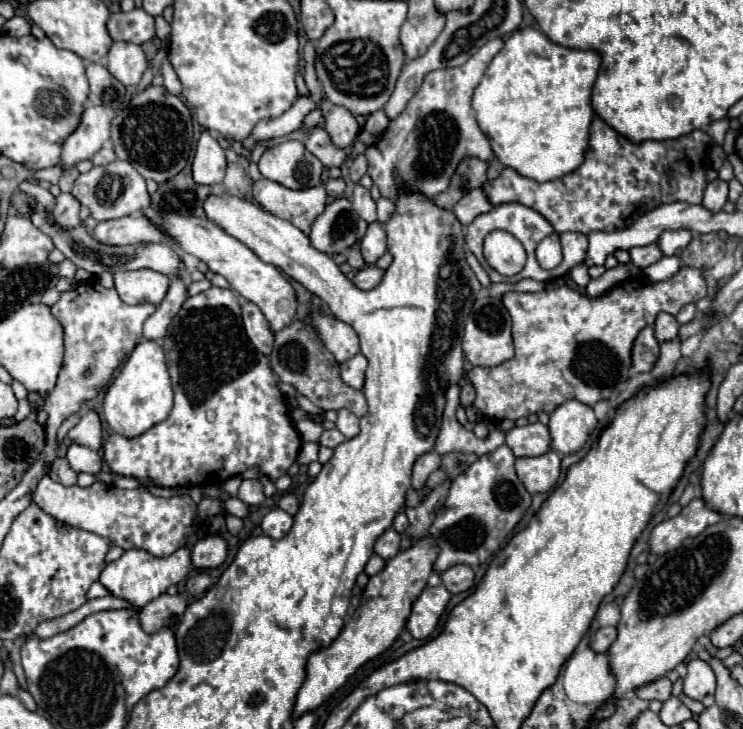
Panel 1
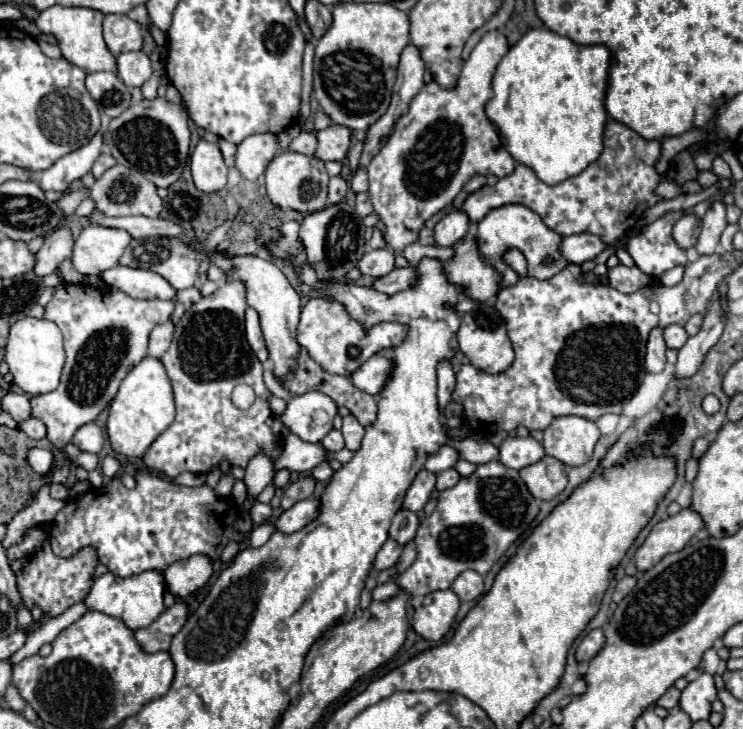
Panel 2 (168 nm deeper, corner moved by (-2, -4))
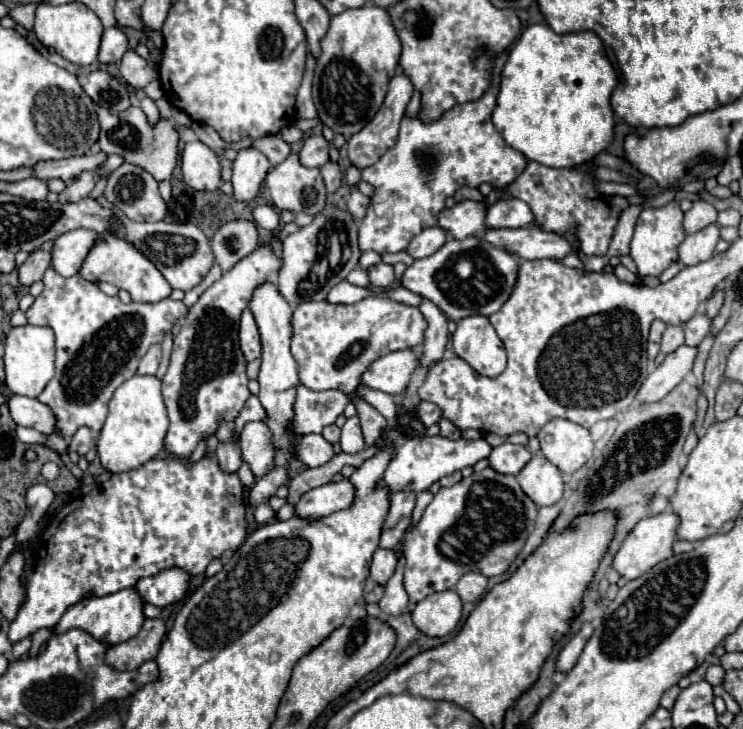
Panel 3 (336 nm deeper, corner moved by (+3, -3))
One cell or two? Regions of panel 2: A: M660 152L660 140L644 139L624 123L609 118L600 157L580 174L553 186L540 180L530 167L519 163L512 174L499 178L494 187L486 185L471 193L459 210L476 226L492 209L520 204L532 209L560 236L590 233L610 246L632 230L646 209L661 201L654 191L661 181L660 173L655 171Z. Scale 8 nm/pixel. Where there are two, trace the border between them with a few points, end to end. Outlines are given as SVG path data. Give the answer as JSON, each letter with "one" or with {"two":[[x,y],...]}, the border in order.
{"A":"one"}

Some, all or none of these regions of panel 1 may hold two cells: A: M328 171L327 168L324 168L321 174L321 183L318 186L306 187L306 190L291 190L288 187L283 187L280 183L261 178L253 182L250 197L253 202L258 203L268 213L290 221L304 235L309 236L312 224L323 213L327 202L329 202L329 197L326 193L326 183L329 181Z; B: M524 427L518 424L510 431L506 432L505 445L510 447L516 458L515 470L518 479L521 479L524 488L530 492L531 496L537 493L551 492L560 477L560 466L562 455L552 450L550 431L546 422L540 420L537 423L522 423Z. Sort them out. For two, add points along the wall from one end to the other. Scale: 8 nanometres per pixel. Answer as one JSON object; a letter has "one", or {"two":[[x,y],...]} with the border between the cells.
{"A":"one","B":{"two":[[551,450],[536,456],[519,456],[517,458]]}}

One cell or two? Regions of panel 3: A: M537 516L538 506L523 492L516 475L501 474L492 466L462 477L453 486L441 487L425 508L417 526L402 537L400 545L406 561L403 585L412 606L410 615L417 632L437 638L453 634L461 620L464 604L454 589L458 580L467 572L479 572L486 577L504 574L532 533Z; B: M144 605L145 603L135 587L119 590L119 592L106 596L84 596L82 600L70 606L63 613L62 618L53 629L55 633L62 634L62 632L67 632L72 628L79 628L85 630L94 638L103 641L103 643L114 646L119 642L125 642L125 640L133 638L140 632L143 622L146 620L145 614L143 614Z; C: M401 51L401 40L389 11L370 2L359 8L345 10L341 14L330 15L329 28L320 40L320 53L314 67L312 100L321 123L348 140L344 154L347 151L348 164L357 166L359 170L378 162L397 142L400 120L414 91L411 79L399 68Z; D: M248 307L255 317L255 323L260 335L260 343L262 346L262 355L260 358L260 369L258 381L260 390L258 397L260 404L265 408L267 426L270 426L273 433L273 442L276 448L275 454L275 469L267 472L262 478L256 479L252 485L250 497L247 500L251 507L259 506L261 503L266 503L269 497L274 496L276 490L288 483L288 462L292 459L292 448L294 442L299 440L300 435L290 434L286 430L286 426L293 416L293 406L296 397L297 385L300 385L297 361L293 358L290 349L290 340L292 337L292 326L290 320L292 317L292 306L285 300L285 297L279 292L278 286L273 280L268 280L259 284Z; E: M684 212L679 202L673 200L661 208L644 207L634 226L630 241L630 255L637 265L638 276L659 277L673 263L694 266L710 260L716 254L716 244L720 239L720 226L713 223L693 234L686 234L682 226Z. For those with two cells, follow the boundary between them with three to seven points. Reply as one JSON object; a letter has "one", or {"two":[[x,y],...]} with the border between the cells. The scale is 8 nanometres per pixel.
{"A":{"two":[[453,589],[442,589],[429,593],[412,607]]},"B":"one","C":{"two":[[399,68],[388,82],[380,107],[361,129],[347,139]]},"D":"one","E":{"two":[[686,234],[678,246],[679,261]]}}

